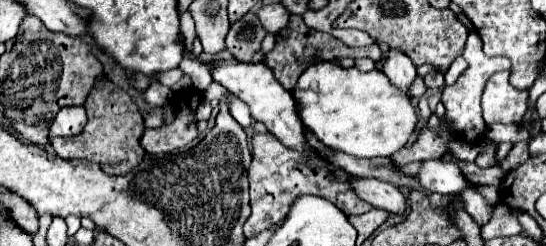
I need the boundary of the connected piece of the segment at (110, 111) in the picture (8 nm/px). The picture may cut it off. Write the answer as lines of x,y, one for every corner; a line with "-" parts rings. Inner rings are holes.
102,77
98,79
98,85
92,91
92,95
88,95
88,103
84,105
84,109
88,113
88,123
80,135
50,141
56,155
62,159
88,159
98,165
112,165
112,167
126,161
126,167
130,169
138,167
146,155
146,151
140,145
144,119
138,111
138,105
130,99
130,95
118,85
114,85
110,79
-
102,113
104,113
104,121
102,121

